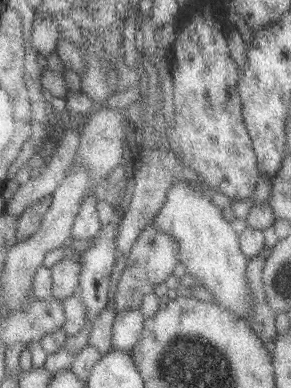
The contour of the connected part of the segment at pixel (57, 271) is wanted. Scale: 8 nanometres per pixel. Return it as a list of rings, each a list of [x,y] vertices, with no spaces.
[[[61,257],[50,268],[51,298],[62,300],[77,292],[79,267],[76,261]]]

